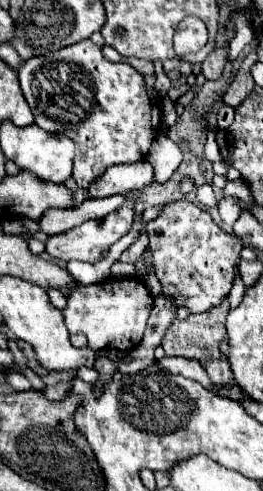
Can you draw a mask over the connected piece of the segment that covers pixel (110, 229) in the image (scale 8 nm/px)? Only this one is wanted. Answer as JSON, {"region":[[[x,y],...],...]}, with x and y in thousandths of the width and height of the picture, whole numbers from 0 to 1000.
{"region":[[[510,385],[510,389],[479,393],[479,418],[464,418],[464,426],[441,426],[433,434],[411,434],[388,446],[342,446],[342,450],[312,454],[304,462],[281,462],[251,475],[190,483],[175,495],[175,515],[190,515],[198,523],[228,523],[243,532],[266,532],[266,527],[297,527],[297,532],[327,532],[327,536],[380,532],[395,511],[411,511],[426,495],[441,495],[456,483],[471,483],[494,470],[502,442],[510,442],[510,418],[517,418],[525,401],[532,401],[532,389]]]}

